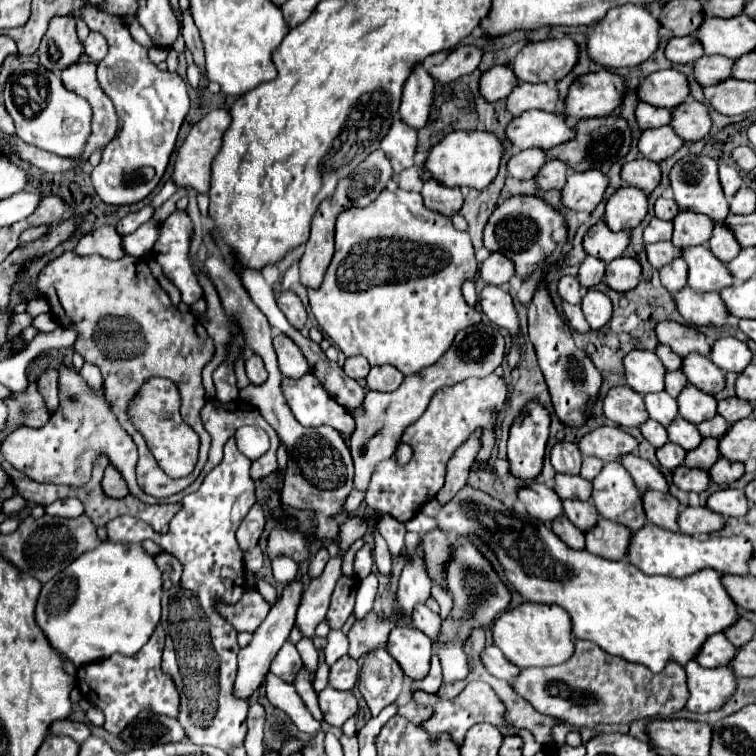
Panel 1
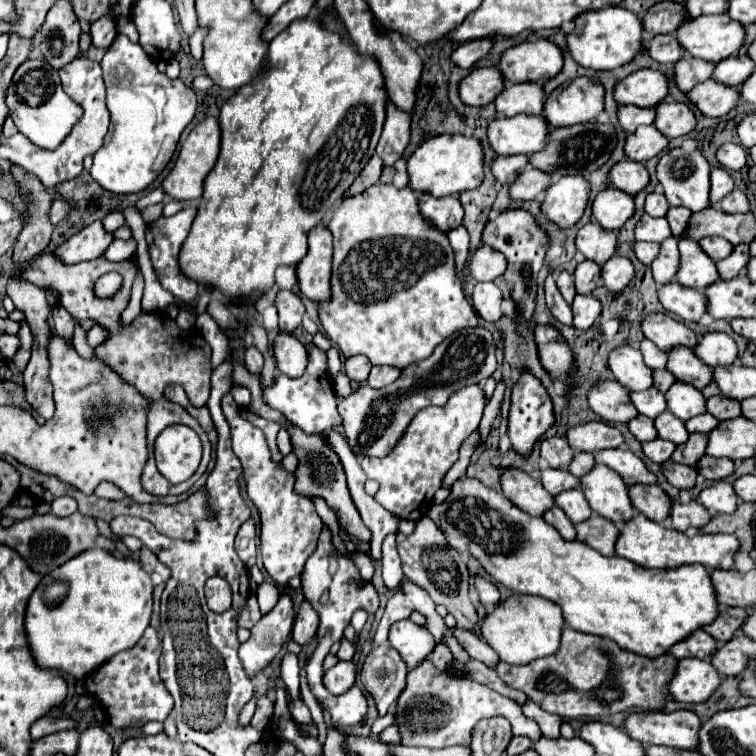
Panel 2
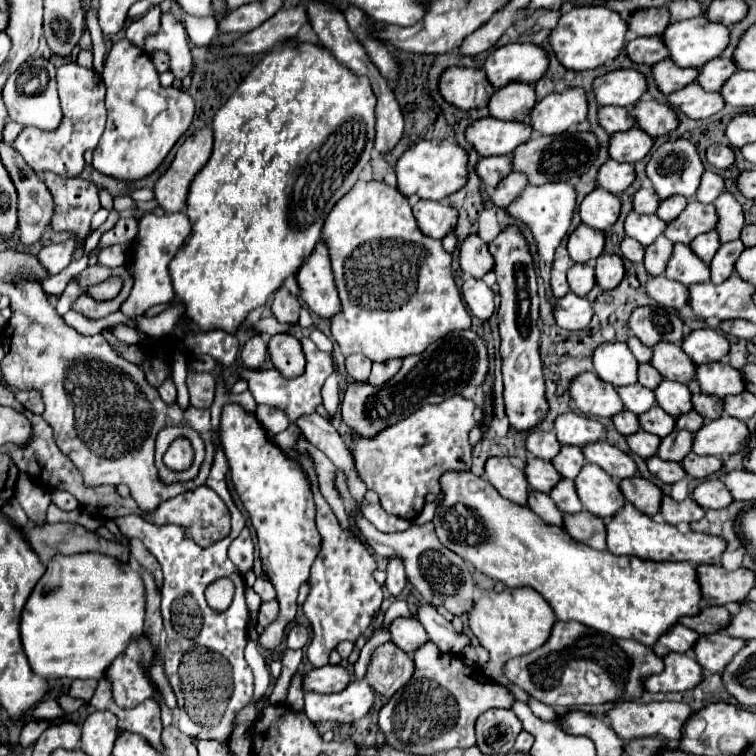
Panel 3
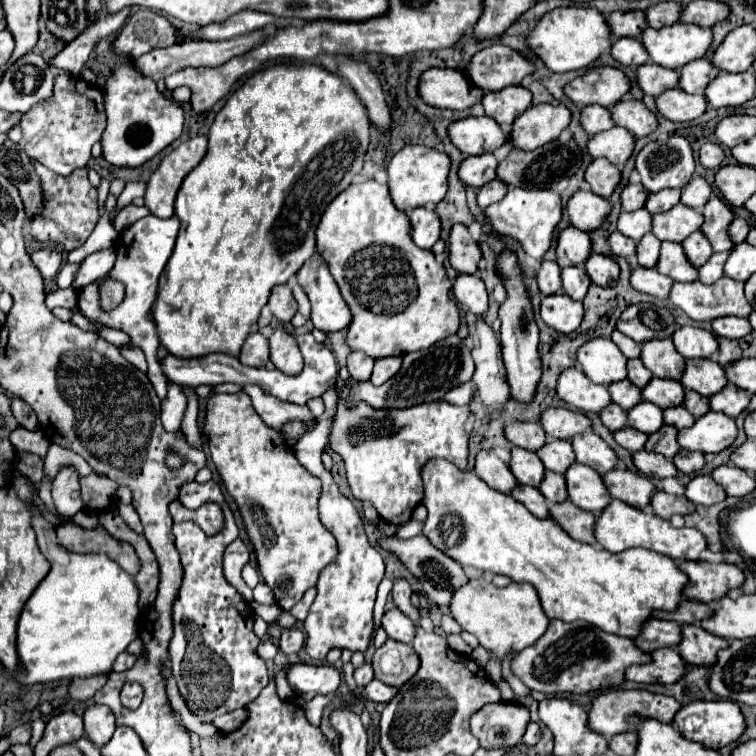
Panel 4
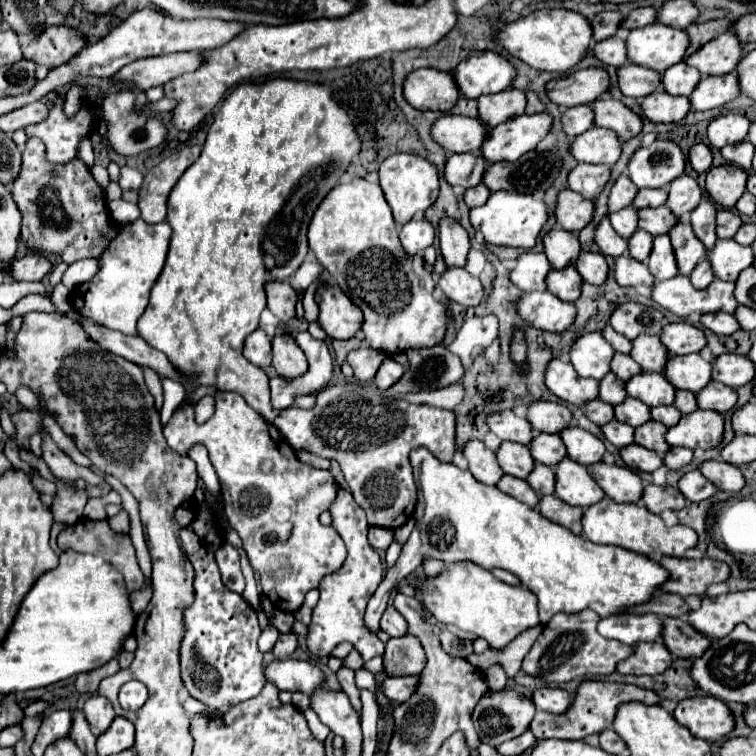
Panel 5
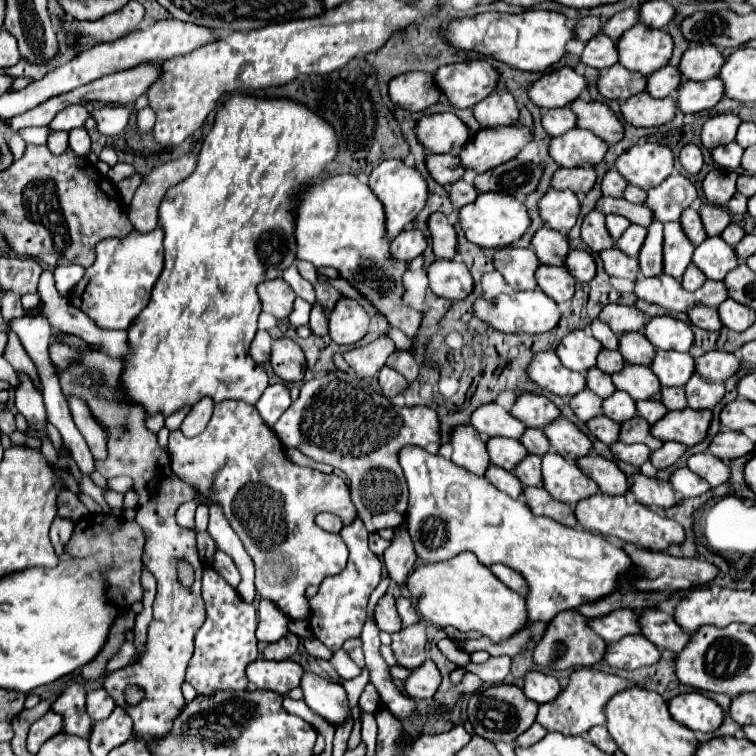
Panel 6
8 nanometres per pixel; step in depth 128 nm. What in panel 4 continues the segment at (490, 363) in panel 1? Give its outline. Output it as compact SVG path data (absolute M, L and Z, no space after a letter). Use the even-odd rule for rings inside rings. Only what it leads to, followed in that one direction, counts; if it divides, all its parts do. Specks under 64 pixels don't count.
M448 336L440 342L436 342L434 346L430 346L428 350L418 350L418 352L410 352L404 356L402 368L398 370L396 376L392 376L392 380L388 380L382 386L374 386L372 382L356 382L350 386L350 400L354 402L366 402L368 406L376 408L376 410L392 410L392 408L410 408L416 404L424 404L424 402L436 402L442 400L446 392L450 392L452 388L470 382L474 374L474 360L470 350L462 344L460 336Z

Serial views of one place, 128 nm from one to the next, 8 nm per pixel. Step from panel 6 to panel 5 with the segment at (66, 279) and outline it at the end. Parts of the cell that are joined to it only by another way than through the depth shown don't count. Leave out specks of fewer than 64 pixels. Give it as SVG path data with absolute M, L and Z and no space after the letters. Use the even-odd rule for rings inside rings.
M88 258L88 260L78 260L74 264L68 266L66 274L62 276L62 282L66 284L66 288L74 288L74 286L80 286L84 282L90 282L96 272L100 268L100 262L98 258Z

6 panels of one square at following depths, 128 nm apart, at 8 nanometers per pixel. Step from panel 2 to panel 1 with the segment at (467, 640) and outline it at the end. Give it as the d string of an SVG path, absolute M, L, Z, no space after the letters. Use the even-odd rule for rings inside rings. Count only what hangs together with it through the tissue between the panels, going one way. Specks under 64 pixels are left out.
M494 644L484 648L484 666L488 668L488 672L492 672L496 678L502 678L502 680L514 680L520 674L520 668L508 662L500 652L500 648Z

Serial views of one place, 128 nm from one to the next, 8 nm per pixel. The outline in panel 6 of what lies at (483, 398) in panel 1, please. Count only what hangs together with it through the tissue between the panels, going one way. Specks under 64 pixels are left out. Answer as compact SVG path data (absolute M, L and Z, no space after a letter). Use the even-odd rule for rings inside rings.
M340 370L328 372L326 378L314 378L304 382L300 398L292 402L292 406L278 418L272 430L286 448L298 448L316 462L324 462L344 470L344 474L350 478L352 502L360 512L368 532L378 532L382 528L398 528L406 520L408 486L402 474L402 466L398 464L398 452L408 444L428 448L428 452L432 454L438 454L440 450L440 420L436 410L428 406L398 408L384 394L372 390L368 382L360 380L354 372Z

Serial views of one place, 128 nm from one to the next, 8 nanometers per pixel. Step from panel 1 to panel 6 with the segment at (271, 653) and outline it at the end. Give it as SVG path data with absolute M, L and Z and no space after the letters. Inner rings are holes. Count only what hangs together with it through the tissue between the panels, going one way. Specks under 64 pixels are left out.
M242 400L218 402L206 430L194 438L186 438L180 430L170 432L168 450L172 456L172 470L184 482L196 486L206 500L212 498L224 508L228 522L244 542L244 548L256 566L258 594L266 600L272 600L292 620L308 618L308 600L304 596L306 588L312 584L318 586L326 576L342 572L348 562L348 548L340 534L330 534L314 522L318 512L332 512L344 516L354 514L350 490L344 480L336 474L324 474L290 462L282 442L272 432L272 428L266 426L254 406L244 404Z

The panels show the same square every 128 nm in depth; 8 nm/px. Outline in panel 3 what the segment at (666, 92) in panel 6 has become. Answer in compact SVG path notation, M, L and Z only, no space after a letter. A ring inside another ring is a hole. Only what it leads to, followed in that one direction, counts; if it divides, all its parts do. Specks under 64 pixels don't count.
M720 58L718 60L710 60L704 68L700 68L700 76L696 82L700 82L700 86L708 92L718 92L726 80L734 74L736 66L732 64L732 58Z

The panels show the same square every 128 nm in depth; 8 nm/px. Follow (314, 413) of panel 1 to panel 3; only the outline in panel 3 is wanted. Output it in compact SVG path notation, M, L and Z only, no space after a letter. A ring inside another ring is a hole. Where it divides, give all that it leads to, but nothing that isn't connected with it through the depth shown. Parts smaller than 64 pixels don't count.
M308 336L302 338L302 348L306 354L306 372L298 378L292 378L292 380L284 378L278 370L238 370L238 374L250 382L250 392L252 392L254 400L258 404L268 404L268 406L282 410L288 416L290 424L296 424L296 420L304 414L316 412L316 408L322 404L320 390L324 386L324 380L334 372L332 356L318 350Z

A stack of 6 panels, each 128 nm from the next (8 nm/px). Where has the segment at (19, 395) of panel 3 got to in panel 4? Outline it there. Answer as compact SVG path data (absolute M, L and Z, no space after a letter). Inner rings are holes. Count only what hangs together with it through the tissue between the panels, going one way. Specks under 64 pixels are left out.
M12 398L12 412L14 412L14 418L16 418L26 430L38 430L36 412L34 412L22 398Z

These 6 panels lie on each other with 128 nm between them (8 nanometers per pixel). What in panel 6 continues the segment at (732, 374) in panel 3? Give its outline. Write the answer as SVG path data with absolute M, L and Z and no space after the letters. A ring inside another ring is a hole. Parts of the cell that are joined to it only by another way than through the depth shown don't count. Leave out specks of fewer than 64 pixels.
M658 352L650 368L662 386L684 386L696 374L694 358L680 352Z

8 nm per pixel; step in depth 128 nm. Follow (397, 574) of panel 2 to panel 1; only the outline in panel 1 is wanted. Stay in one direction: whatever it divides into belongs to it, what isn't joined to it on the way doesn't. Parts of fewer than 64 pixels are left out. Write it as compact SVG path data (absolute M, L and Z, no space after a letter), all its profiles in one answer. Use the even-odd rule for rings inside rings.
M380 514L378 532L388 542L388 548L392 552L392 556L396 556L396 554L400 554L404 550L404 534L406 534L406 528L396 518L392 518L388 514Z

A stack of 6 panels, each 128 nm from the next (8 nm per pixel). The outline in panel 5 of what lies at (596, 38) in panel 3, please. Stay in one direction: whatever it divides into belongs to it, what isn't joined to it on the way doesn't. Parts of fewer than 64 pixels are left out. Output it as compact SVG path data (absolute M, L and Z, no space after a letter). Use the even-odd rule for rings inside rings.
M542 8L526 18L508 22L498 32L496 40L522 62L544 72L566 72L574 68L586 54L592 42L590 20L566 8Z

